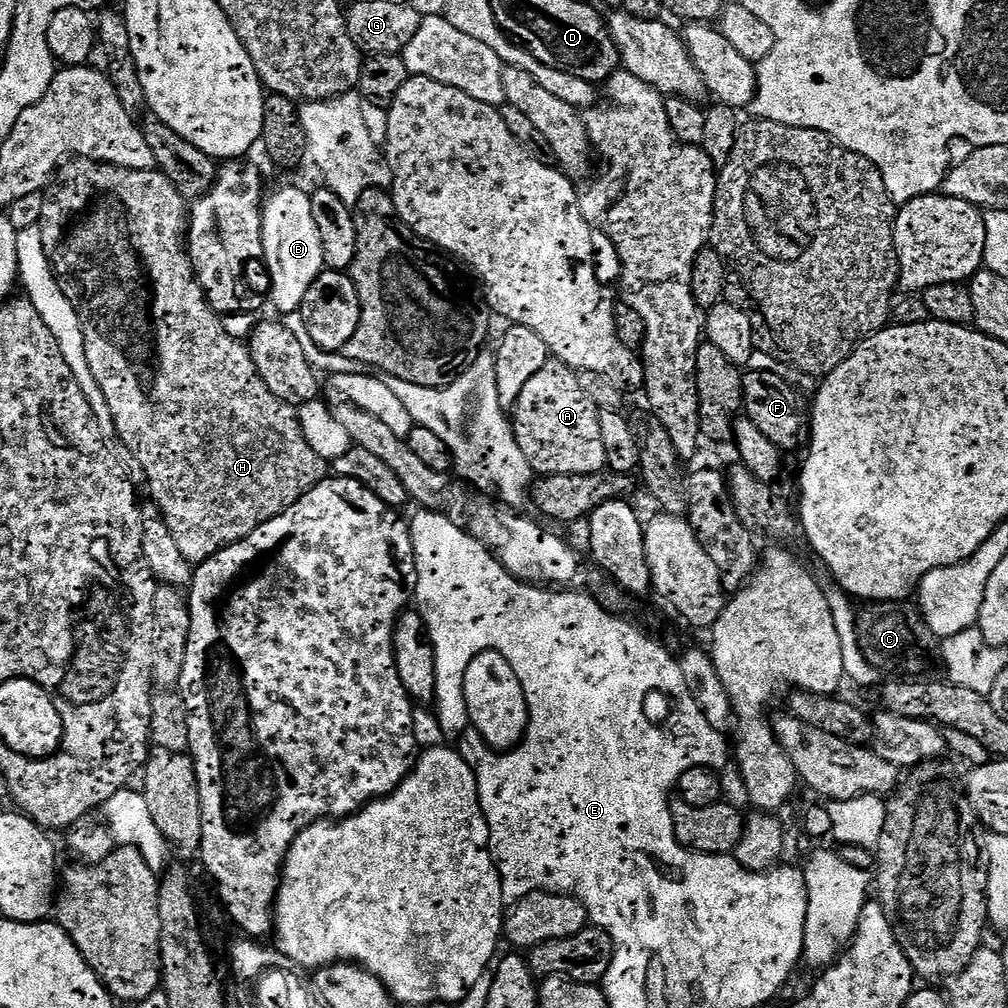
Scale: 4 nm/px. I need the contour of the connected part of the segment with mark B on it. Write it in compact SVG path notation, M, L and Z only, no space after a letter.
M280 188L264 201L262 218L262 255L272 279L270 304L280 314L299 312L307 291L326 268L322 234L314 218L311 195L300 188Z

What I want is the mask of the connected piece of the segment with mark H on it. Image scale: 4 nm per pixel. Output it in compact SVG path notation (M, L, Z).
M72 158L60 165L47 189L43 223L49 233L57 232L56 241L53 244L51 241L50 244L52 268L66 298L70 298L78 306L86 346L86 362L90 362L90 374L94 374L94 382L98 382L98 386L102 386L102 394L106 394L106 406L110 406L116 436L124 443L125 450L140 463L140 468L148 479L151 503L160 507L166 526L170 526L170 534L174 534L174 542L178 542L178 547L182 550L182 558L186 558L193 566L199 566L223 548L229 548L231 544L238 543L254 530L258 530L258 526L270 522L270 518L294 506L294 502L301 500L308 491L326 479L330 468L322 457L314 454L310 442L306 442L306 434L302 434L299 411L272 394L270 386L266 386L266 382L262 380L262 374L256 369L247 343L226 334L221 313L212 309L202 286L196 280L196 271L188 256L186 233L189 219L189 205L174 186L174 182L170 182L170 178L166 178L163 172L130 170L99 160Z

